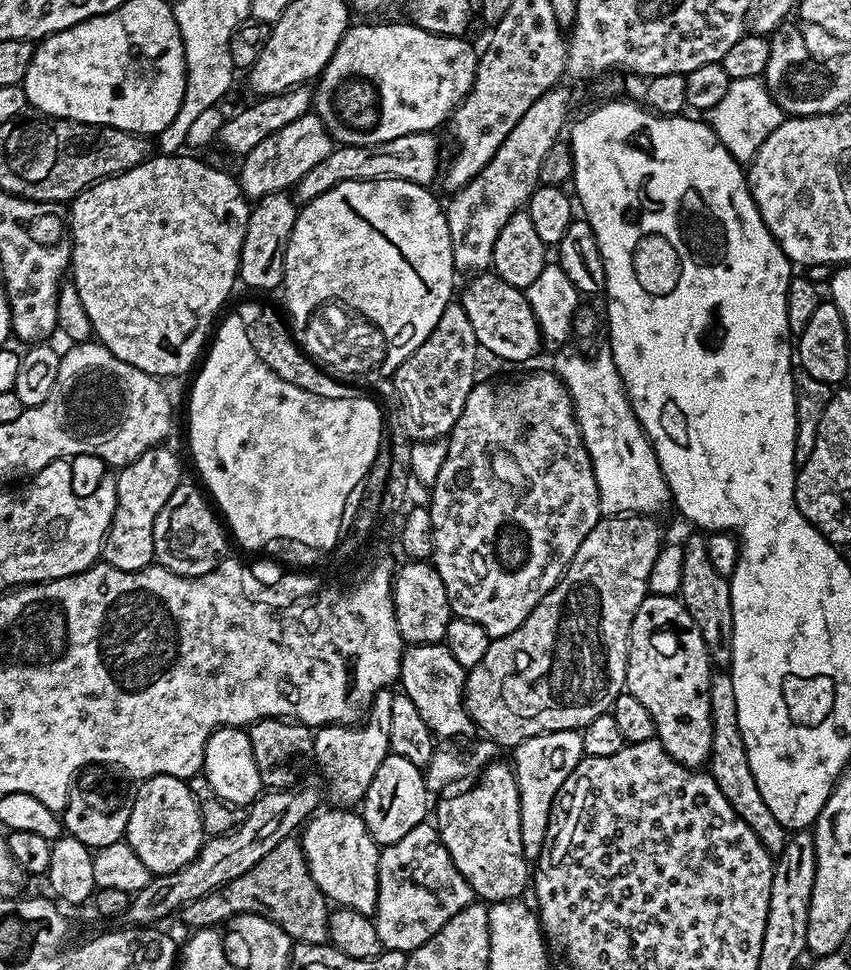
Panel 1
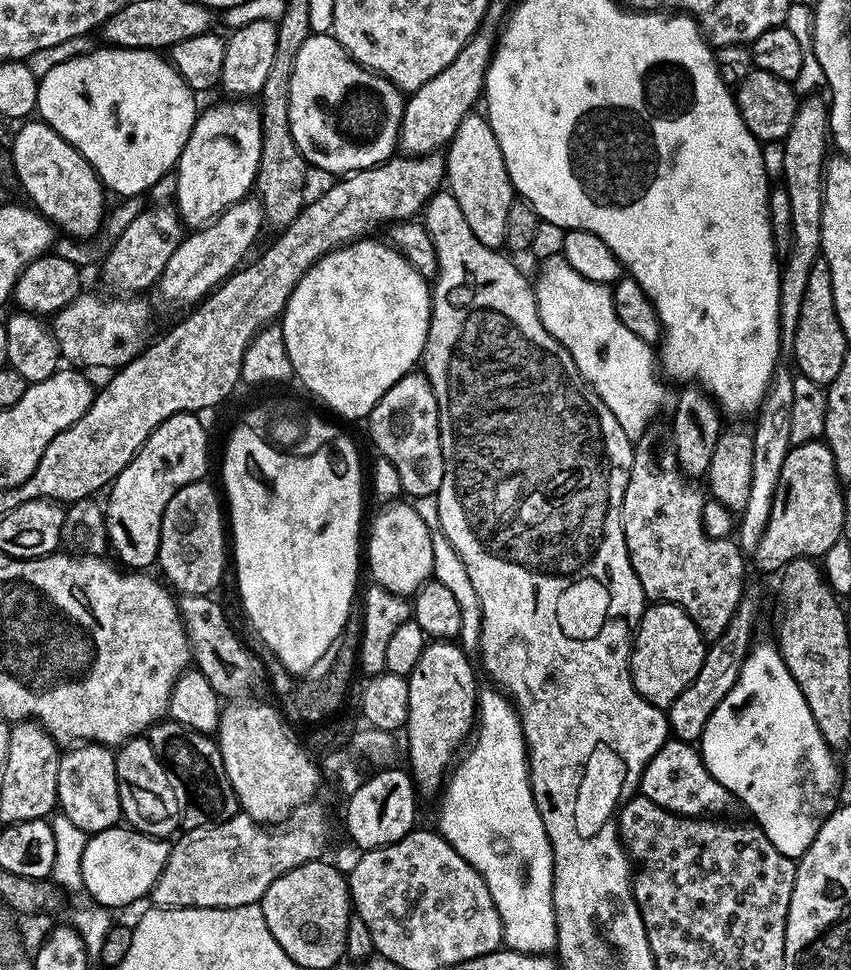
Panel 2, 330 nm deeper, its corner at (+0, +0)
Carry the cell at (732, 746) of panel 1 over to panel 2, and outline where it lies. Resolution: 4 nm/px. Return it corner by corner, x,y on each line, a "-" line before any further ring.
653,422
635,441
632,449
632,465
622,502
622,530
626,538
626,550
634,566
634,574
638,574
638,582
642,582
645,597
652,602
678,605
695,622
705,641
711,642
726,630
726,626
730,626
730,618
734,618
738,602
746,594
746,556
735,539
708,536
703,526
705,493
700,493
692,485
695,483
684,475
674,450
671,427
667,423
660,423

